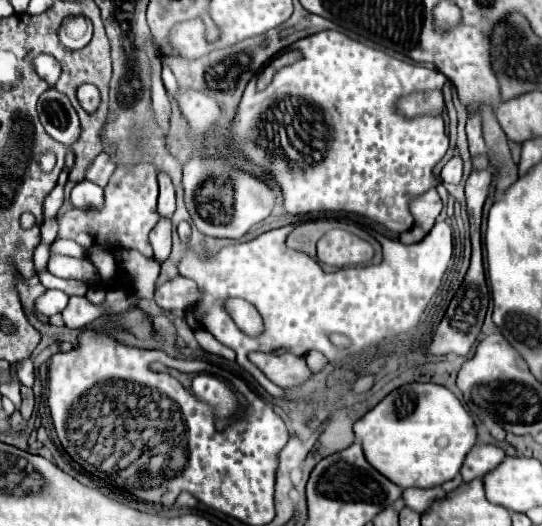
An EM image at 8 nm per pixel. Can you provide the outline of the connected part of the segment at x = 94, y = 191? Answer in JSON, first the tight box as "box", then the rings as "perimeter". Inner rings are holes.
{"box":[71,180,103,210],"perimeter":[[[83,180],[83,182],[75,184],[75,188],[71,190],[71,204],[75,208],[83,208],[83,210],[101,208],[101,204],[103,204],[103,188],[89,182],[89,180]]]}

